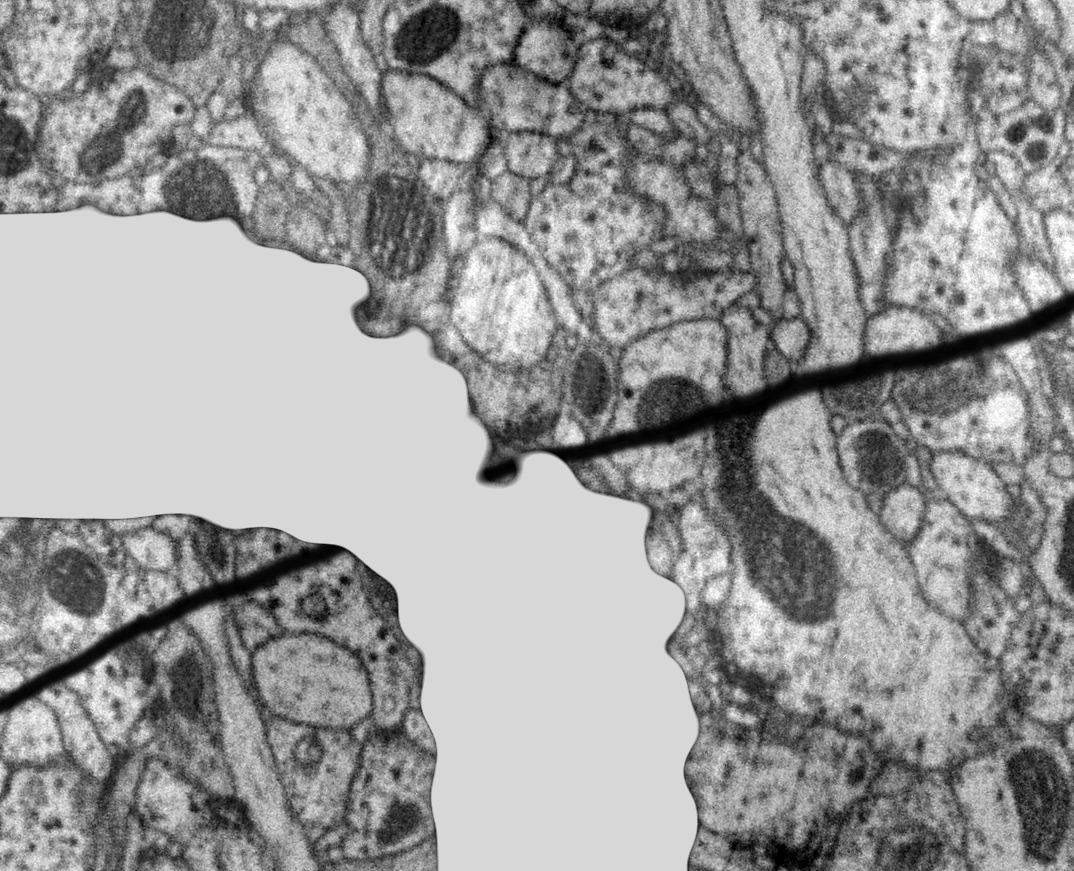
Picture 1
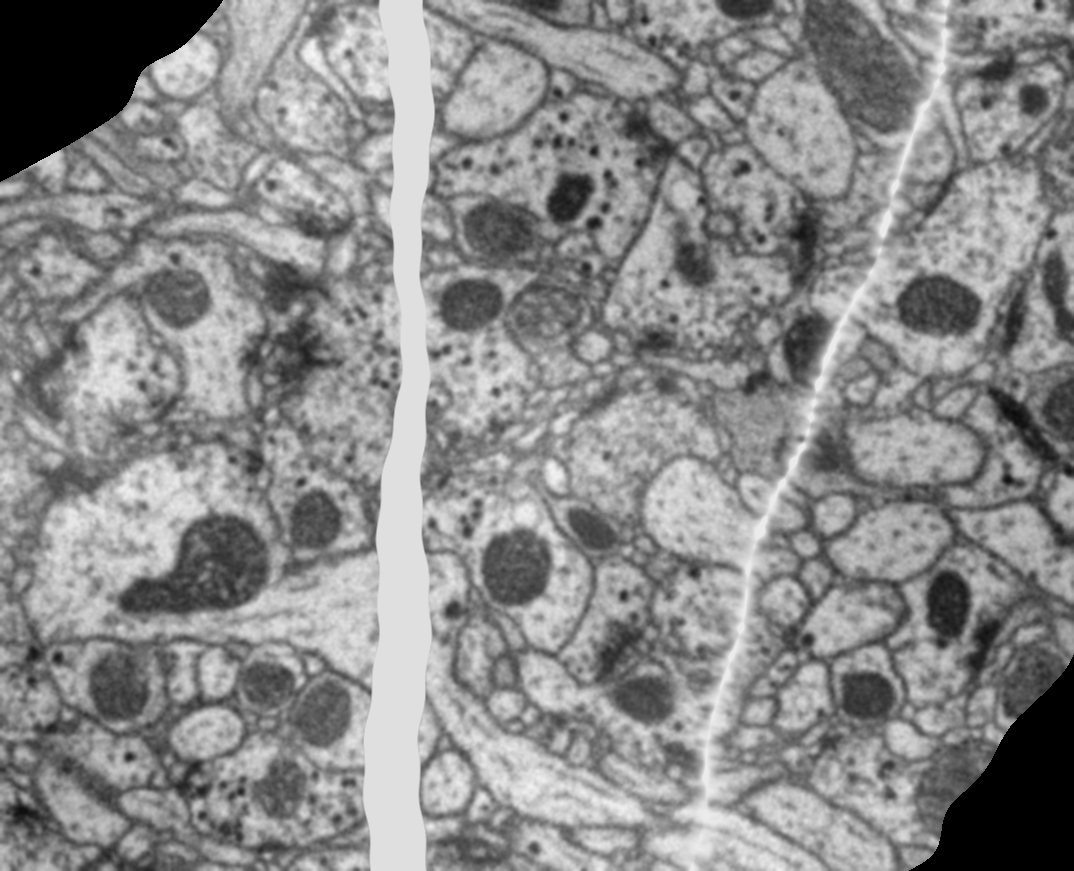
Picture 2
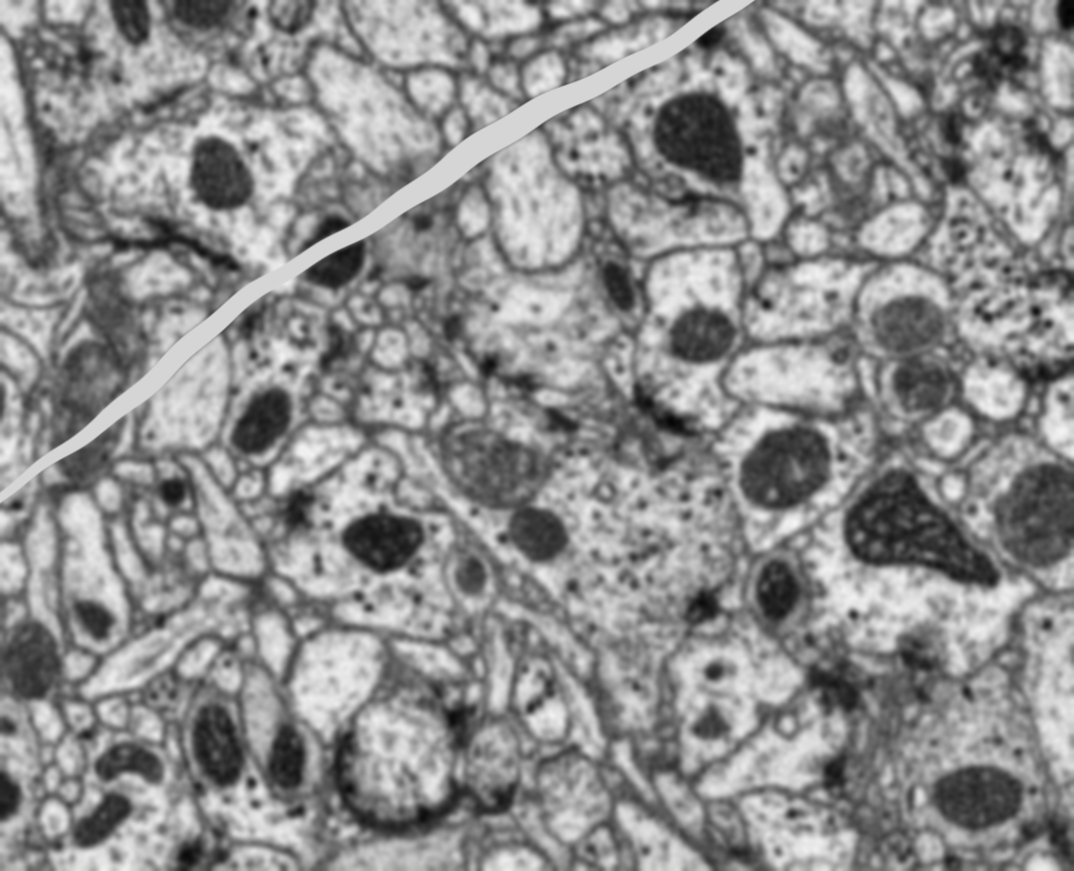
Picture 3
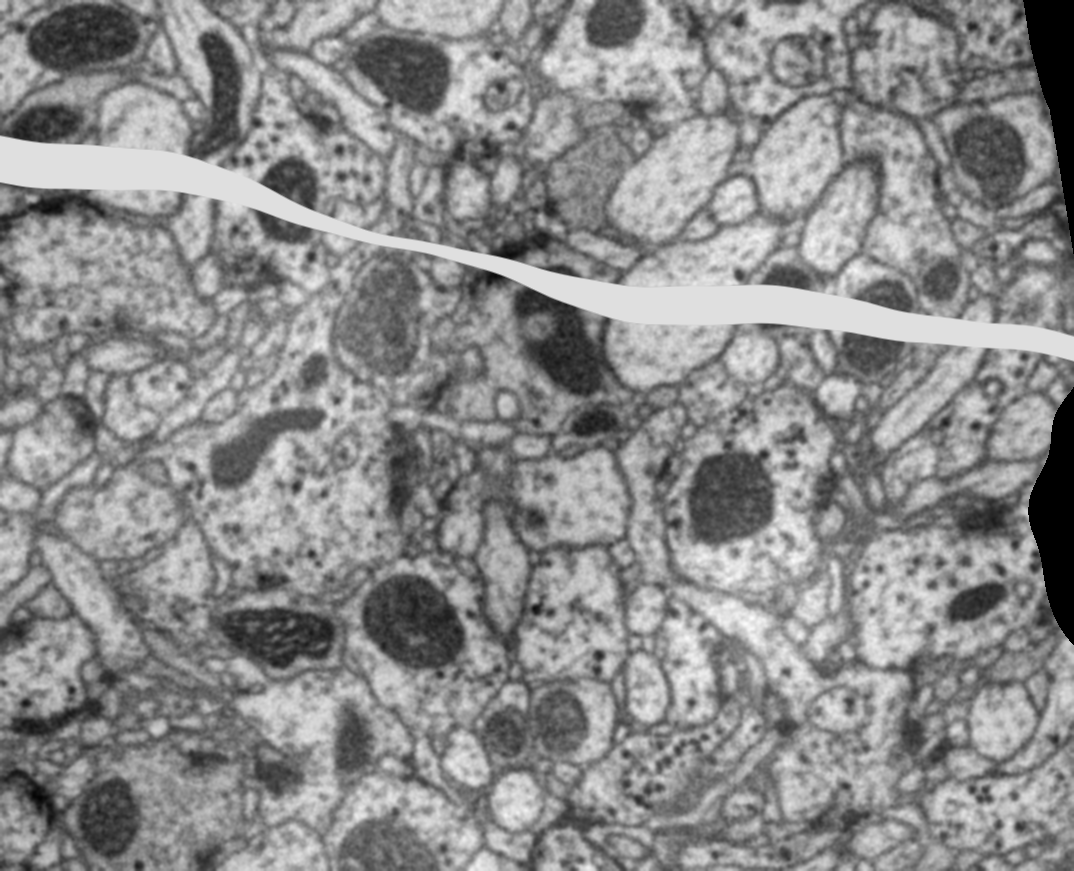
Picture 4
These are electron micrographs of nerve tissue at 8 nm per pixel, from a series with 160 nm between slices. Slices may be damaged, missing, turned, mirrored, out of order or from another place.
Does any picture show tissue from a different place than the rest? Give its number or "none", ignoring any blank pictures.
none

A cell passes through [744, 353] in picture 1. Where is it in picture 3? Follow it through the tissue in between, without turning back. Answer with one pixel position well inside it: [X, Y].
[686, 106]

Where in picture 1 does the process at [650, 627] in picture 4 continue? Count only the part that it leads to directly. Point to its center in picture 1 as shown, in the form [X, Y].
[792, 338]

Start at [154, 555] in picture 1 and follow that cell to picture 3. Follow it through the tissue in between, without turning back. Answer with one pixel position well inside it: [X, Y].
[143, 473]

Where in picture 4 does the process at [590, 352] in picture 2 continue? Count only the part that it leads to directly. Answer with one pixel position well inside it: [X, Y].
[446, 271]

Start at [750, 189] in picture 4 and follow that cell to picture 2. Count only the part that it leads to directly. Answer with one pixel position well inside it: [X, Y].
[830, 516]

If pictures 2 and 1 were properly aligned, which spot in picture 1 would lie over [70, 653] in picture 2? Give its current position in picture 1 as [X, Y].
[979, 642]

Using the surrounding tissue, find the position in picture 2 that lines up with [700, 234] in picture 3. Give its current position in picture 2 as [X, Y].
[591, 628]

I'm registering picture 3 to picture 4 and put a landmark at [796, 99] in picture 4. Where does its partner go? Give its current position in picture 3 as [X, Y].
[326, 13]

